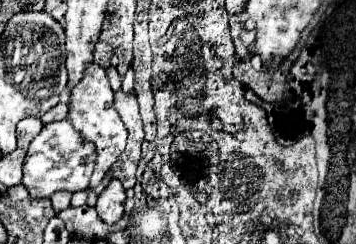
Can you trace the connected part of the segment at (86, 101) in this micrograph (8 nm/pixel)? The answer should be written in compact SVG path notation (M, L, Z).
M91 64L85 70L85 78L75 86L75 90L71 94L71 104L69 104L69 120L71 120L73 128L79 134L83 134L85 140L95 144L97 160L95 160L95 172L93 172L91 184L89 184L89 188L95 188L103 180L107 170L123 154L125 144L127 144L127 128L123 126L117 110L113 108L113 90L109 86L107 72L101 66Z

